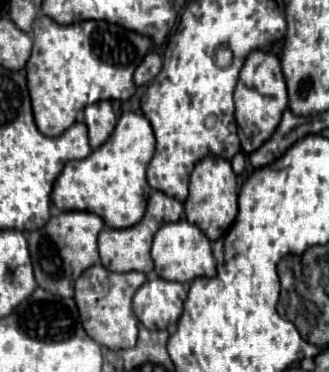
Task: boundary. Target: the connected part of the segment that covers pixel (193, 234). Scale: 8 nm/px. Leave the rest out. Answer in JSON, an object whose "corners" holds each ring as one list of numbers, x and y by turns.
{"corners":[[184,219,168,223,158,229,152,243,152,259,154,259,154,271,158,273,160,279,166,281,190,283,196,277,216,277,216,261,212,257,212,245,208,237,196,225]]}

